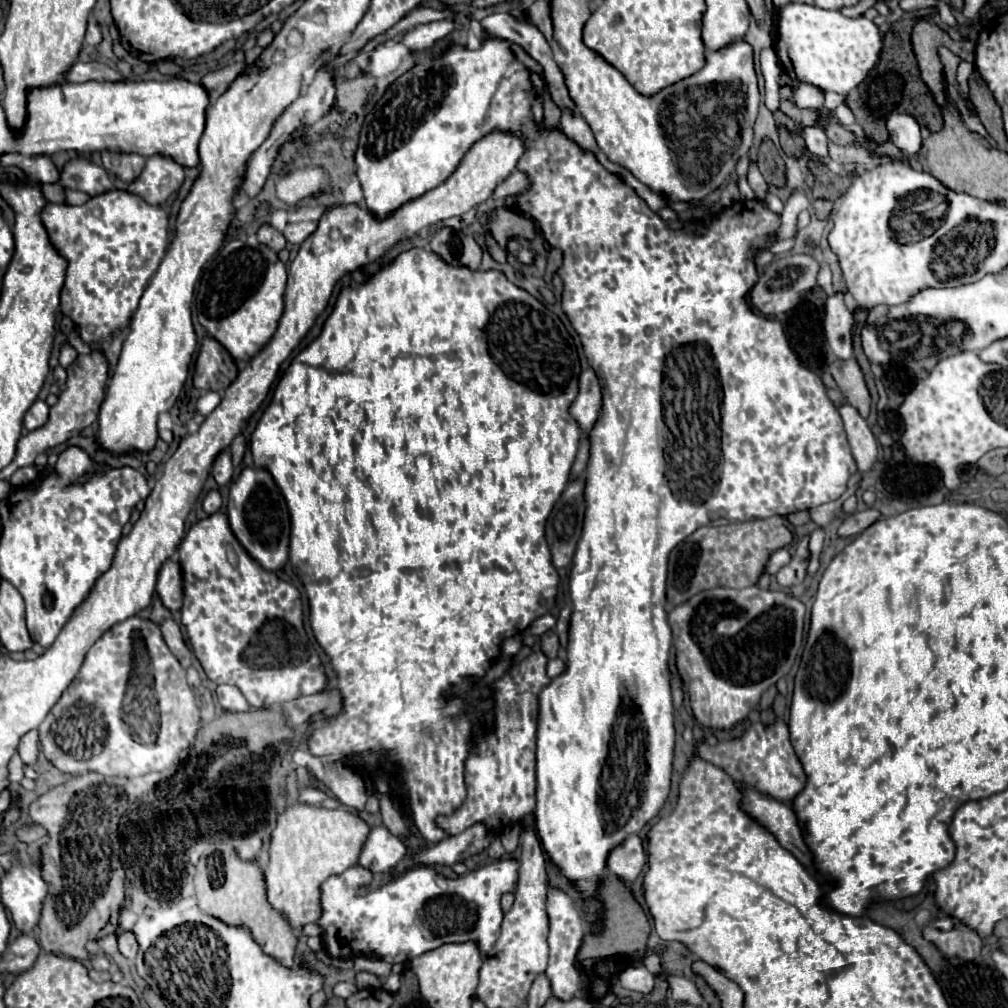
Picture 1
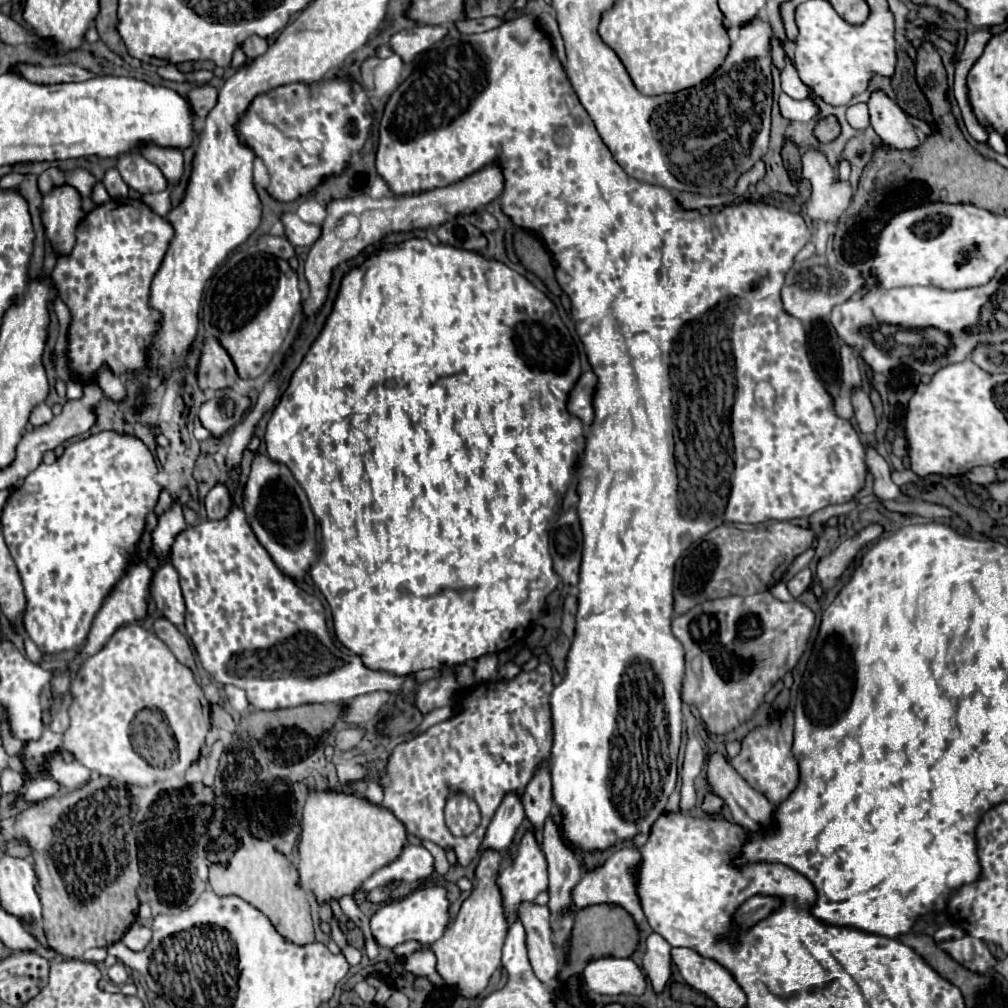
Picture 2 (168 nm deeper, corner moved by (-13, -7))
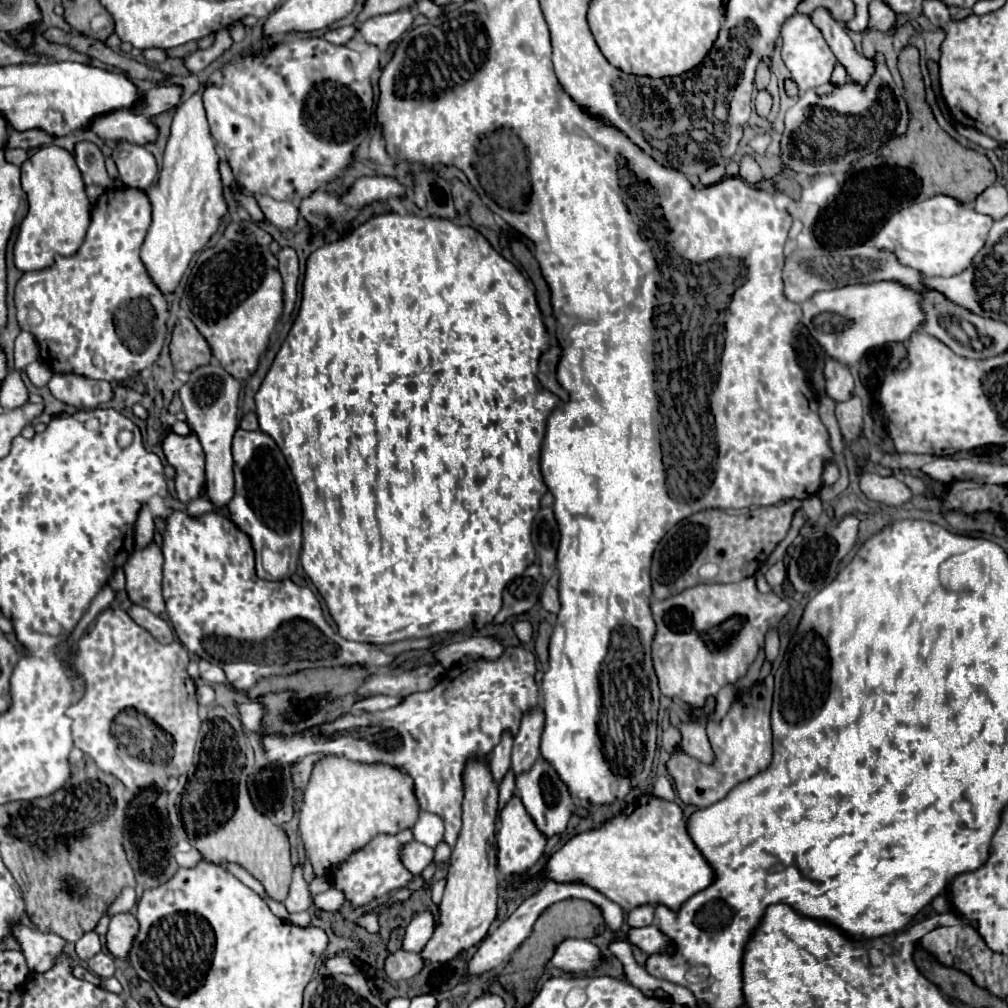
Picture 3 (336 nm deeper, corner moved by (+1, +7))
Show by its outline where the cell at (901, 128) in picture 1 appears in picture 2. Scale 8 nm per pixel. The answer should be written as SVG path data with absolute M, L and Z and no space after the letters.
M874 91L868 99L870 125L878 137L894 149L914 149L920 145L916 129L908 123L906 113L882 91Z

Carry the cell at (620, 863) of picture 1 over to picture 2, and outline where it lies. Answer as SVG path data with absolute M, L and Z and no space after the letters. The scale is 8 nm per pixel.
M622 847L616 849L602 865L594 867L592 871L586 871L584 877L580 879L580 883L572 889L572 903L570 903L570 911L578 913L584 907L590 905L600 905L600 903L610 903L610 905L618 905L622 909L626 909L630 913L630 917L634 919L636 925L640 925L646 917L642 913L642 907L638 903L638 893L636 893L636 867L640 863L640 855L636 847Z

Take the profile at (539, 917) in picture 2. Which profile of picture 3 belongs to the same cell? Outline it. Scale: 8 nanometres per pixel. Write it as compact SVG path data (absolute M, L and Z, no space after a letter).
M512 769L506 773L506 777L502 779L502 783L500 783L500 799L498 799L498 809L502 811L504 809L504 805L514 797L514 793L516 793L516 785L514 785L514 773L512 773Z

